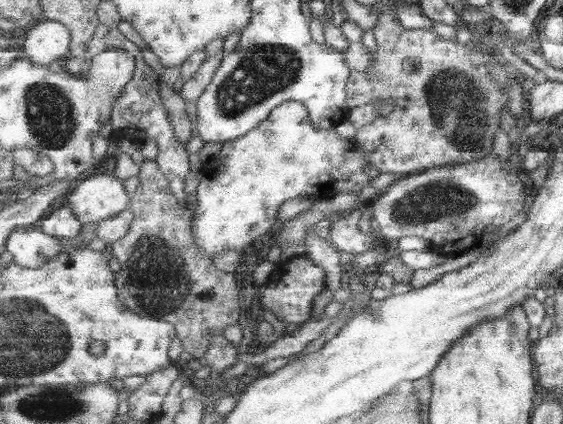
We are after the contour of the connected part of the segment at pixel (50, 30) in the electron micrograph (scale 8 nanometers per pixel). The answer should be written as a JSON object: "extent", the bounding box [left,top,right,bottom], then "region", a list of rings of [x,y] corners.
{"extent":[24,19,72,66],"region":[[[44,19],[27,31],[24,54],[33,63],[47,66],[70,54],[72,35],[69,27],[56,21]]]}

